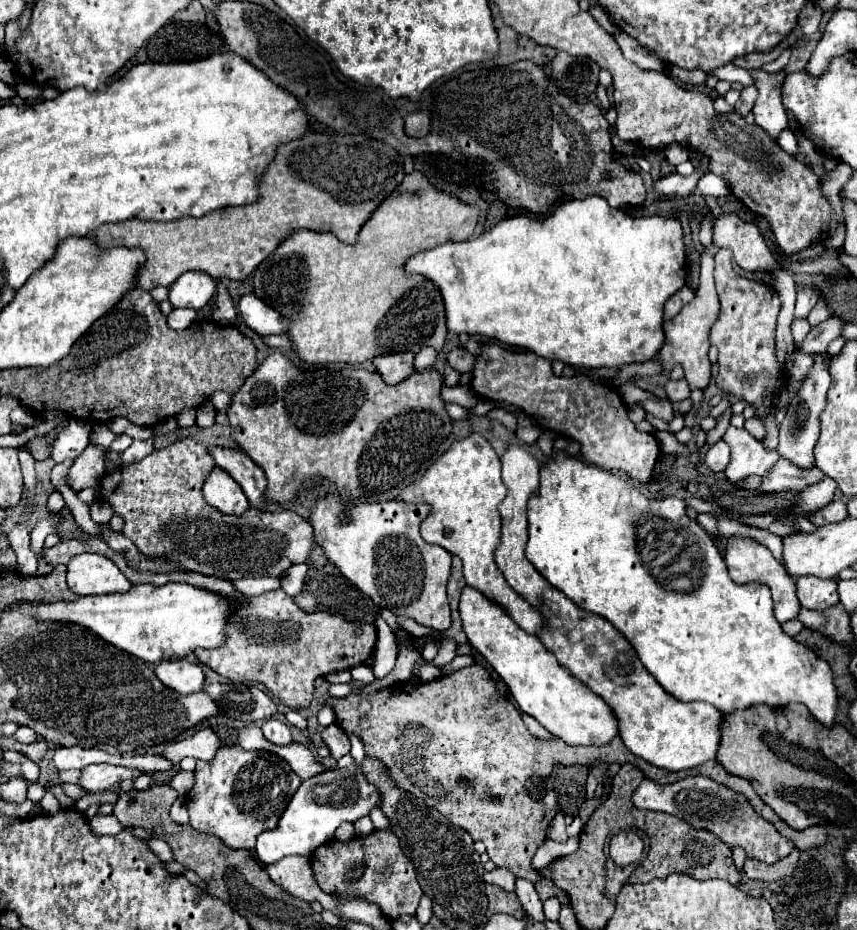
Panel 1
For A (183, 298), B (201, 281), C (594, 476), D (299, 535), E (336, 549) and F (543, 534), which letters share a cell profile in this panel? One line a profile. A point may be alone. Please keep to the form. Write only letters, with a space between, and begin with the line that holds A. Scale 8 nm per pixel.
A B
C F
D
E

